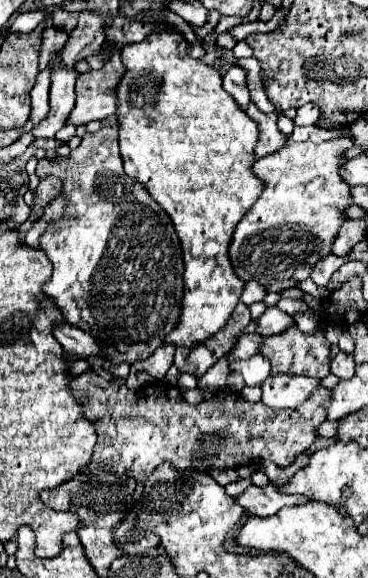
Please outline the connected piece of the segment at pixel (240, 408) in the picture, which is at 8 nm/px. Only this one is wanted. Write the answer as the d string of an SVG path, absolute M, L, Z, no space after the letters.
M84 372L70 382L70 390L76 400L82 402L84 416L94 424L98 442L94 454L86 466L80 468L82 474L118 474L130 476L134 480L146 480L148 474L162 462L174 464L178 470L224 470L238 468L254 460L272 460L276 466L294 464L296 456L314 444L314 430L326 420L326 402L330 402L328 388L316 388L310 398L296 410L268 410L262 402L246 402L240 394L232 390L220 390L214 398L204 400L200 406L190 406L180 396L162 396L162 388L140 388L128 390L124 384L108 382L94 372Z

